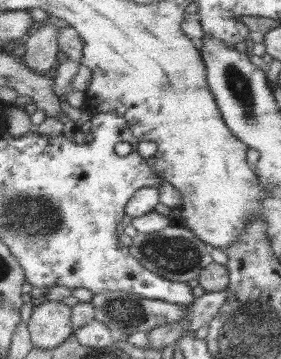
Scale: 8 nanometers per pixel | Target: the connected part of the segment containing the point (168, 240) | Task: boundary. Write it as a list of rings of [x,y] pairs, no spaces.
[[[169,226],[161,232],[145,234],[139,232],[133,238],[133,244],[130,246],[131,252],[138,258],[149,270],[154,270],[167,280],[175,282],[191,282],[197,280],[204,268],[213,264],[213,250],[215,246],[201,239],[193,229],[187,226]]]

